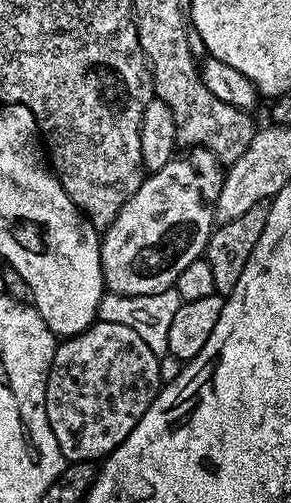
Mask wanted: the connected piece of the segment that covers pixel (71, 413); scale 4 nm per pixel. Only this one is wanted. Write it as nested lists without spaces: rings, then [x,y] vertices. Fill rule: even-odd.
[[[100,320],[93,323],[74,338],[66,338],[61,347],[53,354],[49,362],[49,370],[45,374],[45,411],[51,424],[51,432],[55,432],[55,440],[59,440],[59,452],[70,462],[92,462],[104,459],[143,420],[143,412],[157,398],[157,391],[163,383],[160,378],[158,355],[143,344],[143,340],[131,328],[124,324],[111,324]]]

